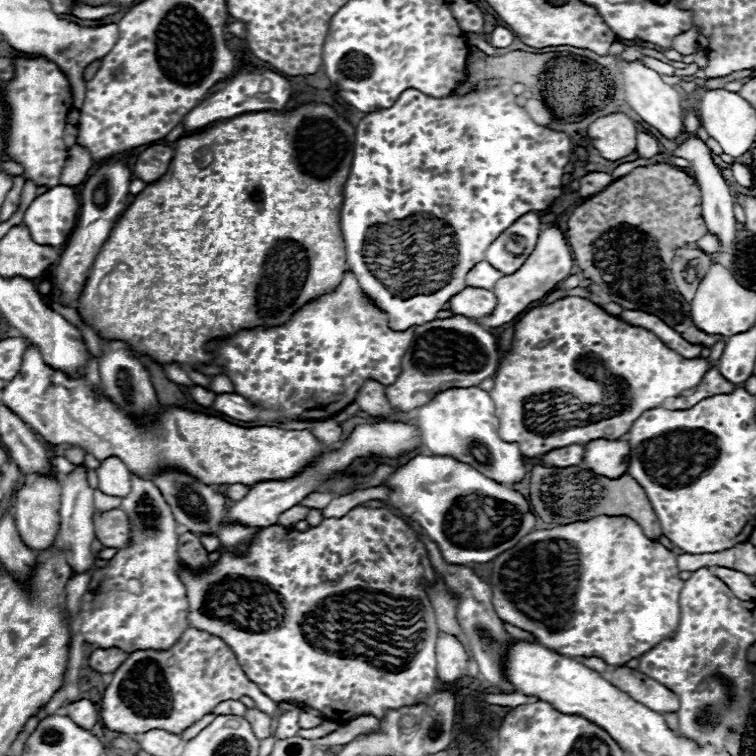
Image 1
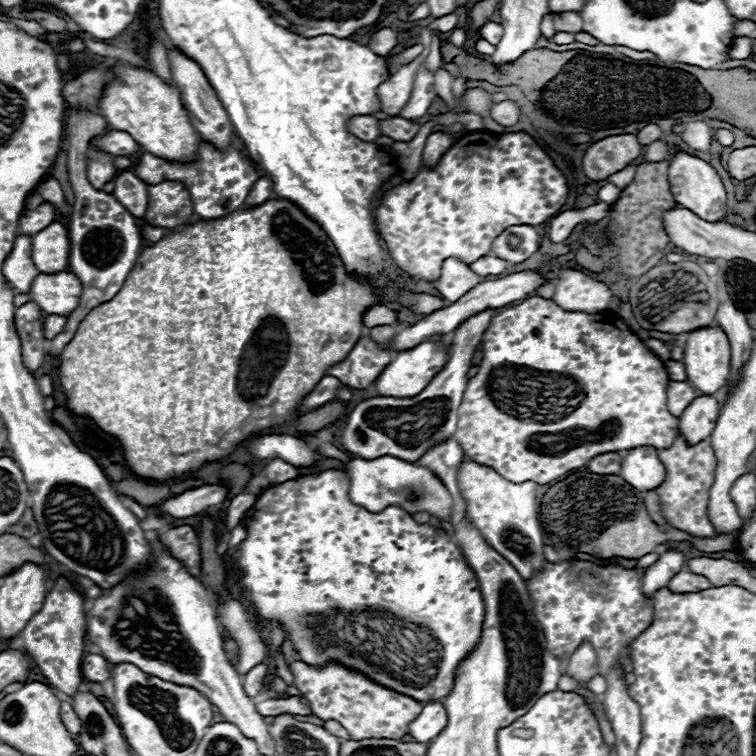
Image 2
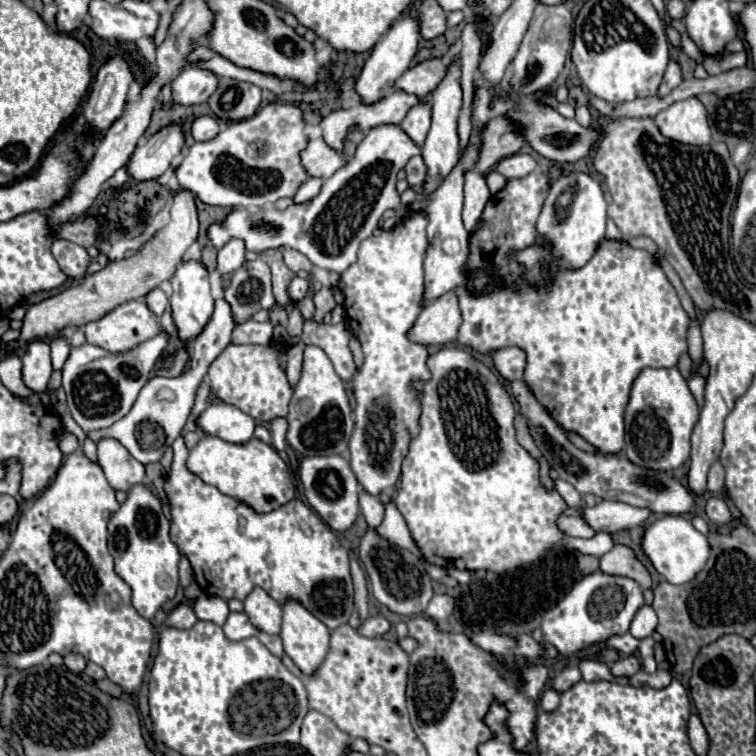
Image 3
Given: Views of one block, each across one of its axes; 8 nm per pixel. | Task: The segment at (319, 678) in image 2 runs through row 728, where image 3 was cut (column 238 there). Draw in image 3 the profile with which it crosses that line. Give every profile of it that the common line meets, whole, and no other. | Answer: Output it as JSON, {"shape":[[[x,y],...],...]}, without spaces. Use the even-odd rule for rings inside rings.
{"shape":[[[230,344],[208,370],[208,380],[216,396],[250,414],[256,422],[268,422],[276,416],[286,416],[292,398],[292,388],[286,380],[286,372],[280,368],[276,350],[270,346],[234,346]]]}

